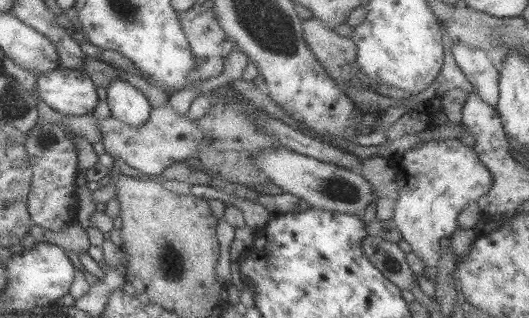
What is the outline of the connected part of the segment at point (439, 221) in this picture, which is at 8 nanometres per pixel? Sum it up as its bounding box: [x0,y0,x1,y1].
[389,137,492,281]

